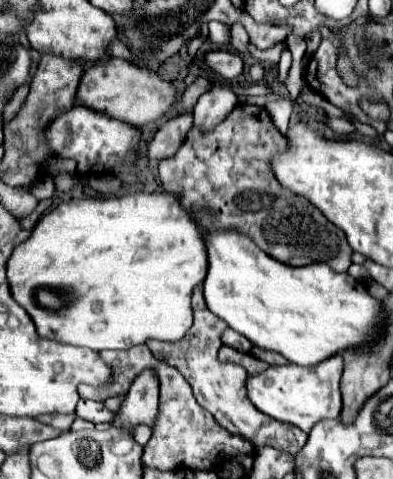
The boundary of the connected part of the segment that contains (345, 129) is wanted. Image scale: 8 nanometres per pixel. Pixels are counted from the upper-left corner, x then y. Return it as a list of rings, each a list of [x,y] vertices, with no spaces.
[[[330,117],[328,127],[330,127],[332,131],[336,131],[338,135],[350,135],[350,133],[356,131],[356,127],[354,127],[350,121],[346,121],[346,119],[336,119],[336,117]]]

